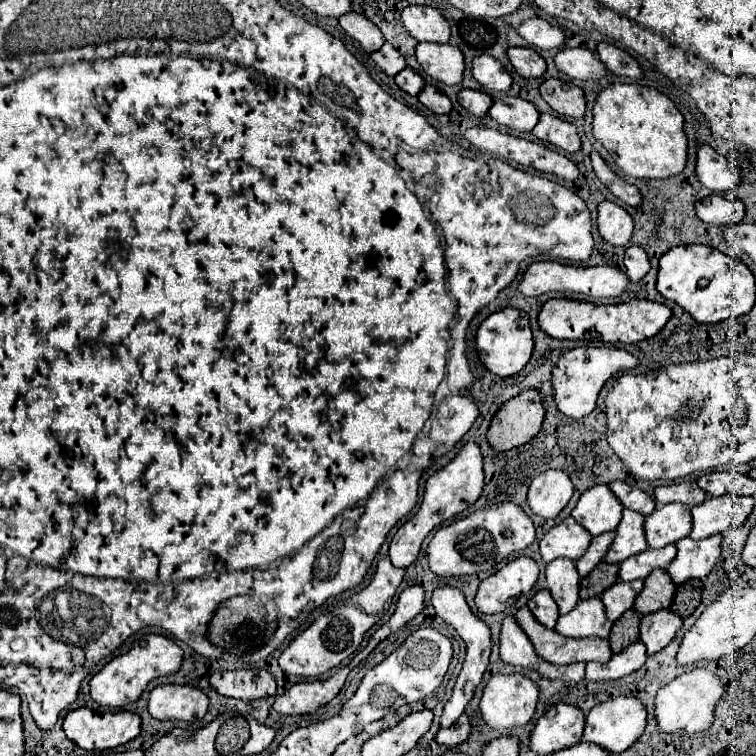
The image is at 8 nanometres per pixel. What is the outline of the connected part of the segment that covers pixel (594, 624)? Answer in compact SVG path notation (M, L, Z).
M588 598L580 600L572 612L560 616L554 630L568 638L608 638L612 626L614 622L606 616L604 602L600 598Z

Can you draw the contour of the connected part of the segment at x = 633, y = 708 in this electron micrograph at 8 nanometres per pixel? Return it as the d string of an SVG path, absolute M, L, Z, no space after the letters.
M618 696L618 698L612 698L608 702L600 702L586 714L586 728L584 728L582 740L594 742L594 744L610 750L612 754L624 752L644 734L646 718L648 718L646 706L636 696Z

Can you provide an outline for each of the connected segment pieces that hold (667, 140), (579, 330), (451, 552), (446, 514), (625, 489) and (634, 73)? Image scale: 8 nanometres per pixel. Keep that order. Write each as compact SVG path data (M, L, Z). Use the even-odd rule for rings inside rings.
M614 84L606 90L602 90L596 98L594 106L594 136L604 144L604 148L612 154L618 168L634 178L670 178L684 170L686 158L688 158L688 138L684 134L684 116L674 106L672 100L668 100L662 92L638 84Z
M554 298L542 306L538 314L538 324L552 338L634 344L658 334L666 326L670 316L672 316L672 310L668 306L660 302L652 302L652 300L640 300L640 298L632 298L624 304L610 304L610 306L598 306L598 304L582 302L582 300Z
M502 502L494 508L482 508L466 518L440 528L428 546L430 570L438 576L478 574L496 568L512 552L528 548L536 540L534 522L514 502Z
M468 442L452 462L448 462L444 468L440 468L436 474L432 474L428 478L420 510L406 524L402 524L398 528L398 532L394 534L394 538L390 542L390 560L392 560L394 566L408 568L418 558L424 538L440 522L444 522L446 518L454 518L456 514L460 514L466 508L474 506L474 502L482 496L482 488L484 488L484 470L482 470L482 464L484 462L482 462L480 448L476 446L476 442Z
M616 480L610 484L610 490L618 496L618 500L622 502L624 508L630 508L630 510L636 510L640 514L652 514L656 510L656 502L652 496L648 496L646 492L642 492L640 488L634 488L634 486L628 486L626 482L622 480Z
M600 42L598 56L600 56L600 60L606 62L606 68L610 72L614 72L616 76L628 76L628 78L636 78L636 80L644 78L644 70L640 68L640 64L628 52L624 52L612 44Z

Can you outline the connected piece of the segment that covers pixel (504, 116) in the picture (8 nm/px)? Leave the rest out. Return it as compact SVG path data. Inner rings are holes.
M504 96L494 100L488 114L502 126L510 126L520 132L530 132L538 124L538 110L532 102L518 96Z

